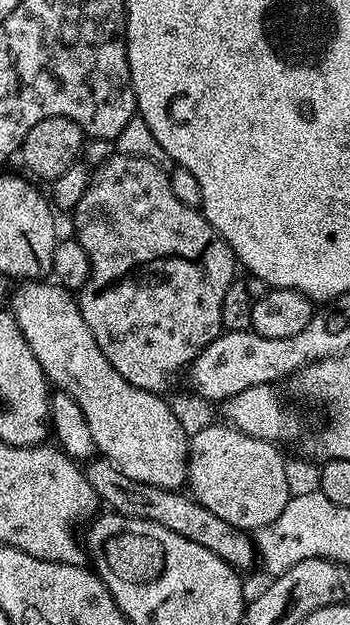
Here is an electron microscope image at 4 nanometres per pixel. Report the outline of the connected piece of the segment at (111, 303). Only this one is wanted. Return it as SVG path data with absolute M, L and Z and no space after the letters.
M118 151L112 152L112 154L112 157L105 158L99 166L94 166L89 187L85 187L85 195L81 195L81 201L77 203L77 207L73 211L73 217L75 217L74 240L79 241L81 247L85 247L85 255L89 255L89 263L91 264L89 279L77 293L79 310L97 343L97 347L101 347L105 359L109 359L109 363L113 363L115 370L126 381L133 383L133 387L141 387L150 393L162 394L163 389L170 387L171 376L178 369L186 370L190 366L191 360L206 345L213 343L213 339L217 339L220 333L224 332L221 323L221 299L225 299L225 291L237 277L235 252L230 249L223 236L209 224L198 208L186 206L173 195L166 168L150 161L149 158L131 157L129 154Z

